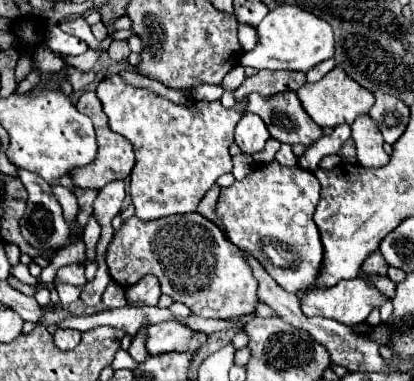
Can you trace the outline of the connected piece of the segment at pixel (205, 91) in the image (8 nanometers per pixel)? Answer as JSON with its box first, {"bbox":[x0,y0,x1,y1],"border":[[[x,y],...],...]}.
{"bbox":[192,85,224,101],"border":[[[200,85],[192,91],[192,97],[196,101],[218,101],[224,95],[224,87],[220,85]]]}

